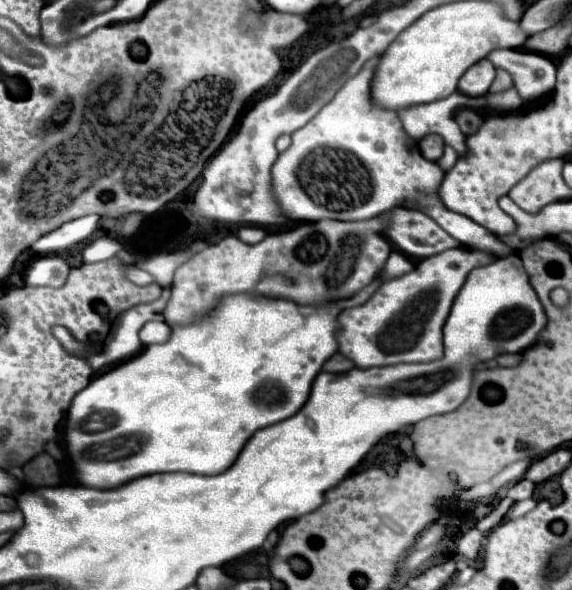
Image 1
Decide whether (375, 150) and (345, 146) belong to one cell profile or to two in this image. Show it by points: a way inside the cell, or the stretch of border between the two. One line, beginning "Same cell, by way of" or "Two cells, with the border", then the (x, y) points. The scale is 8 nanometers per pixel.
Same cell, by way of (360, 147)

